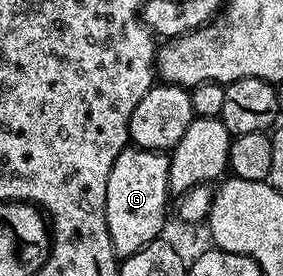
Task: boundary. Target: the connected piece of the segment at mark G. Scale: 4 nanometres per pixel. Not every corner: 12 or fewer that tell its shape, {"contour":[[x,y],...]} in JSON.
{"contour":[[124,148],[108,173],[115,255],[161,236],[169,154]]}

